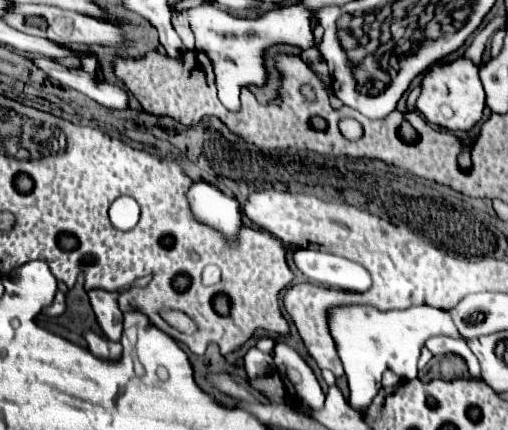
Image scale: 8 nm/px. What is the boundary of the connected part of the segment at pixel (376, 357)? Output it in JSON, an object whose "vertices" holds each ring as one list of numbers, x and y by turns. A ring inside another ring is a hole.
{"vertices":[[369,305,337,307,329,311,329,329,348,381,348,402,358,411,364,411,377,395,385,369,391,369,402,380,414,379,426,340,434,335,459,334,449,313,428,305,409,307,407,311,379,311]]}

